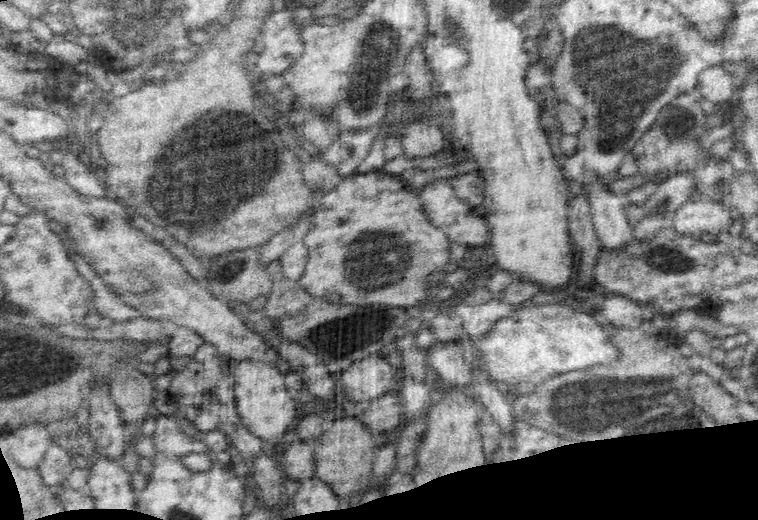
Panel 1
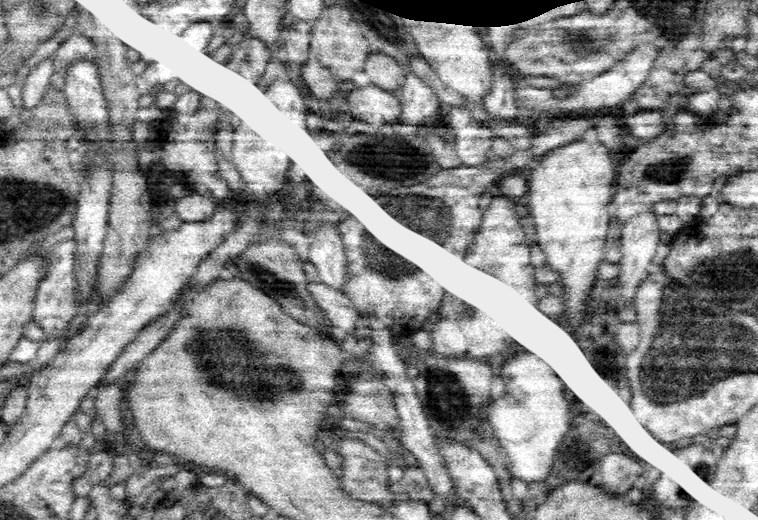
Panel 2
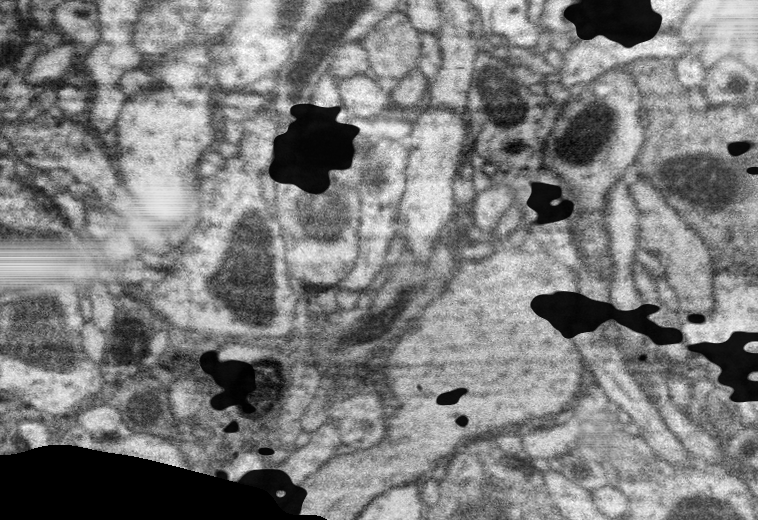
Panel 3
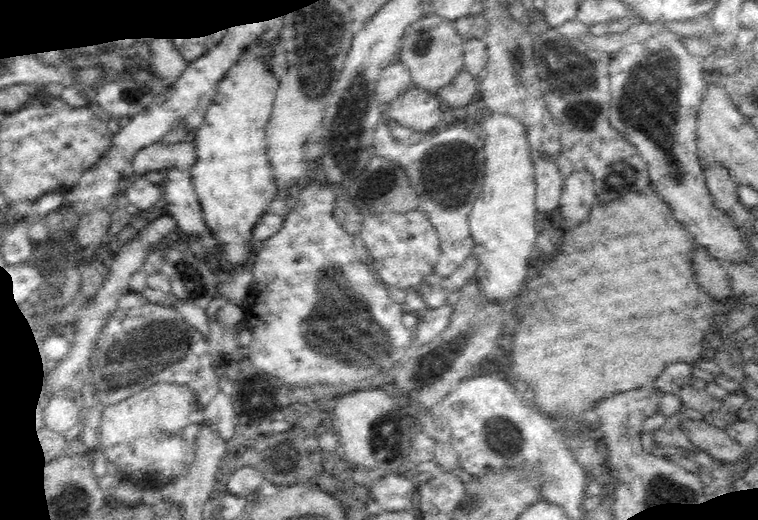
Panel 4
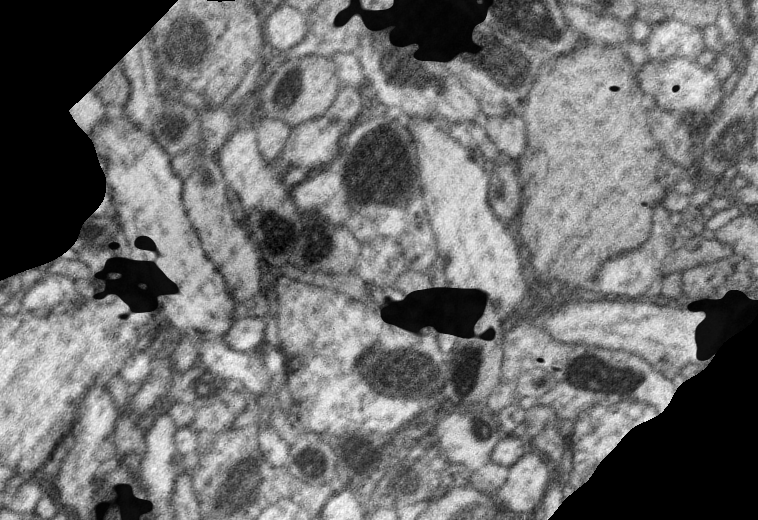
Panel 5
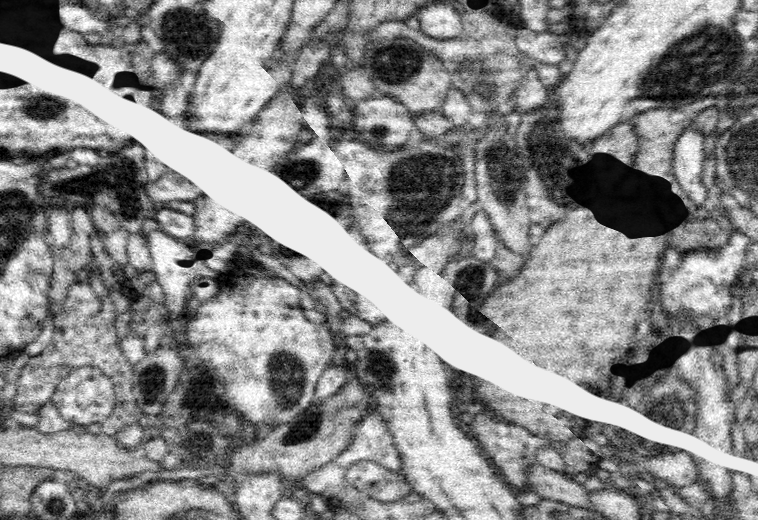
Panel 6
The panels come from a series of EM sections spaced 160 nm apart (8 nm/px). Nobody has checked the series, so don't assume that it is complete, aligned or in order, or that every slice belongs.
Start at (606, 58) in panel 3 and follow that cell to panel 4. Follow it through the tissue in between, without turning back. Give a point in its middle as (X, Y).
(592, 12)

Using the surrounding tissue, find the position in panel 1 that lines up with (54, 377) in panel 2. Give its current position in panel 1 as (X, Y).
(26, 188)

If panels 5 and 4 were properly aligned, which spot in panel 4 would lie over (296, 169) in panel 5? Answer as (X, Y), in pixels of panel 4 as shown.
(390, 130)

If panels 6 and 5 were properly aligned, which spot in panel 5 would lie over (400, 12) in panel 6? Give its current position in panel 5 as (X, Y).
(255, 62)

